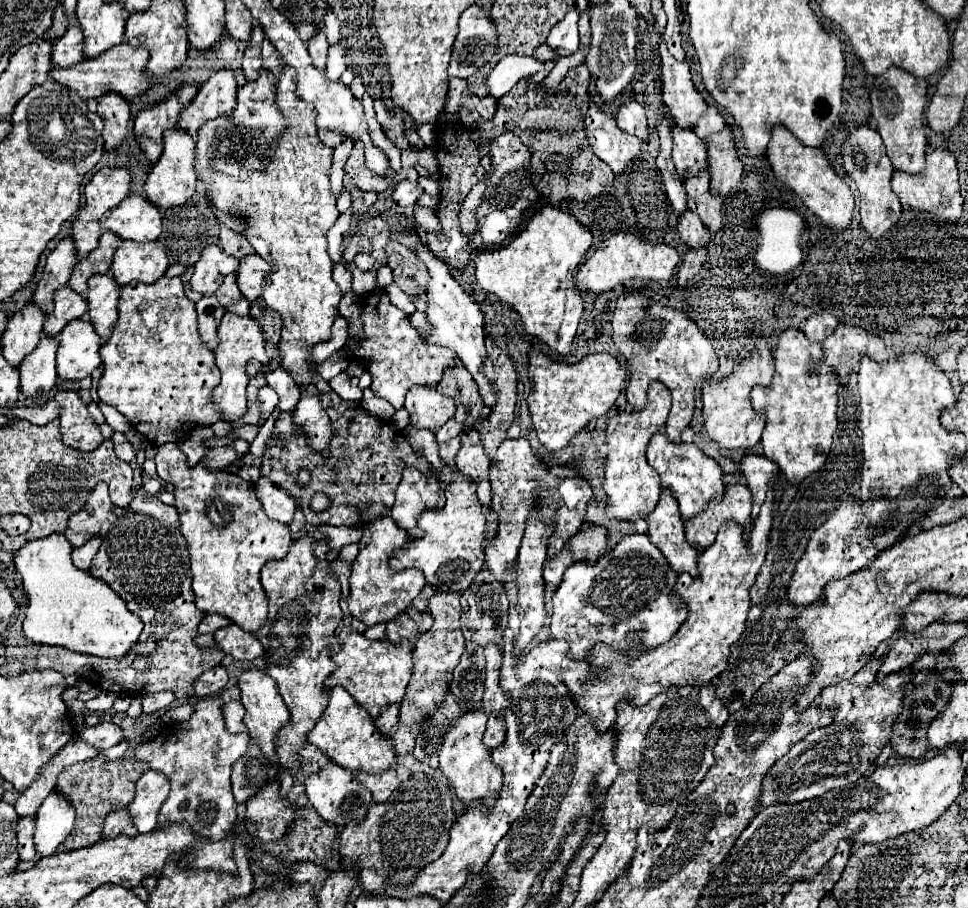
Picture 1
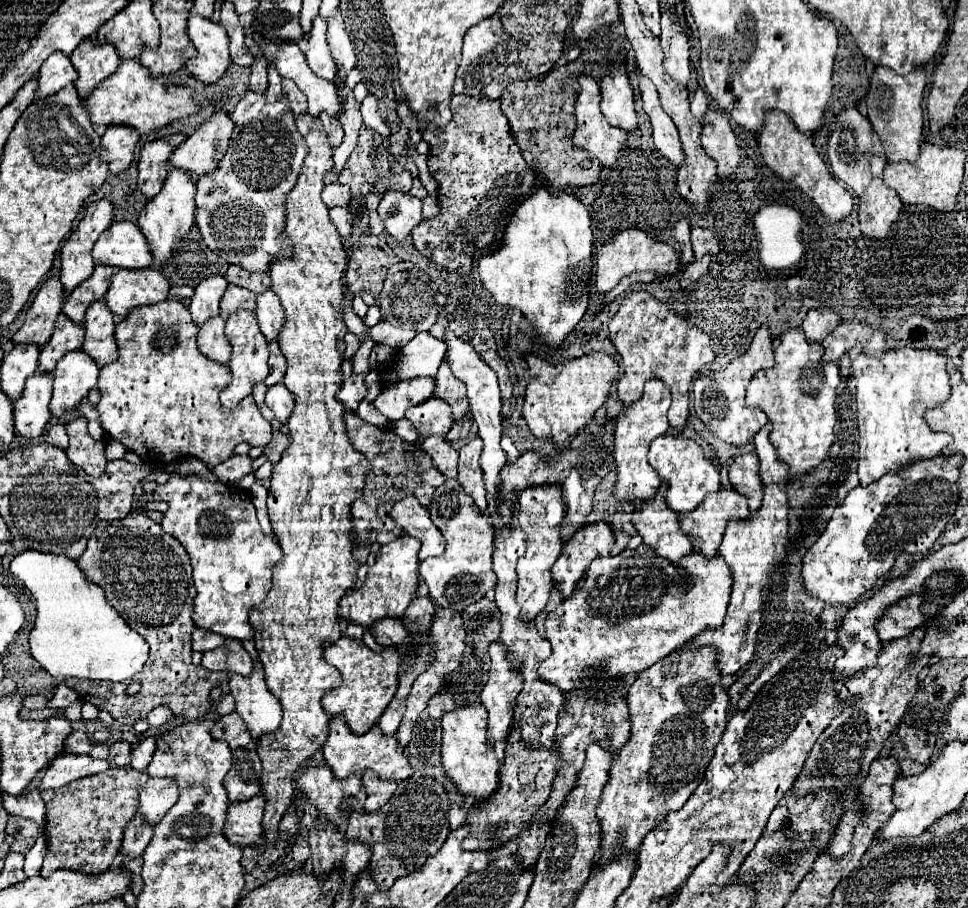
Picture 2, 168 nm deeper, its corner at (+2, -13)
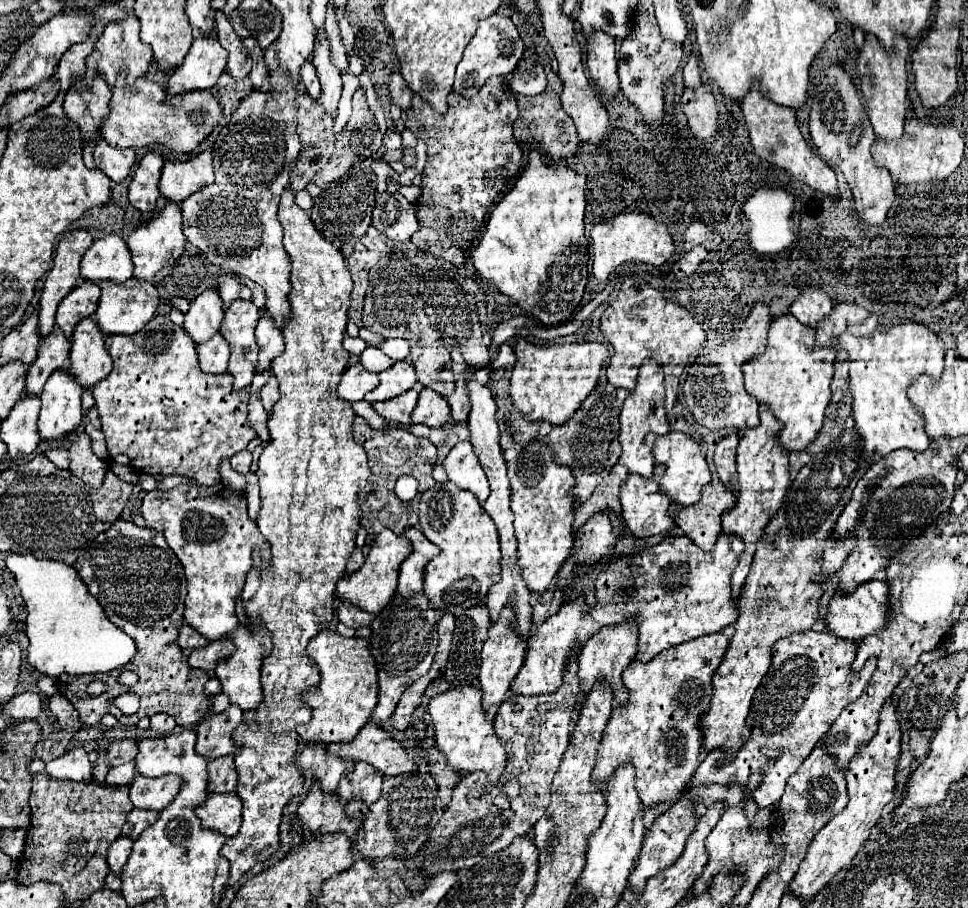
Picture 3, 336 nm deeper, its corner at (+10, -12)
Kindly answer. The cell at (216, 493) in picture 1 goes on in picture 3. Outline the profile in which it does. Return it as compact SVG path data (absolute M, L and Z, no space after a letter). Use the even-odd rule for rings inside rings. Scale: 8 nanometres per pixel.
M179 484L171 490L147 492L143 496L141 514L149 528L165 536L169 548L177 554L185 568L185 622L207 640L223 638L235 632L239 626L235 600L243 590L247 572L253 568L253 552L259 552L265 564L269 564L271 558L263 534L259 534L257 524L247 516L245 496L229 492L223 484Z

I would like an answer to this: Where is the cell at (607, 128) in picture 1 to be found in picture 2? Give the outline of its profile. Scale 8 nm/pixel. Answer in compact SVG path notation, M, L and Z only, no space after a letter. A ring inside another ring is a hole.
M579 75L579 97L575 101L575 117L577 117L577 129L573 135L573 143L577 147L587 149L593 157L597 157L601 161L603 167L611 167L617 161L619 151L627 145L627 133L619 127L609 125L609 121L603 117L599 103L601 103L601 93L599 93L599 83L593 77L587 75Z

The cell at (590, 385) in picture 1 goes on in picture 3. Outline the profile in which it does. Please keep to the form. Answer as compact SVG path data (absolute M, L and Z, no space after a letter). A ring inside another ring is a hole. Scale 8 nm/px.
M517 340L515 344L517 362L511 376L511 400L515 408L529 422L551 422L559 426L575 414L579 404L595 388L603 360L609 356L607 346L599 342L581 342L581 344L563 344L541 348L527 340Z

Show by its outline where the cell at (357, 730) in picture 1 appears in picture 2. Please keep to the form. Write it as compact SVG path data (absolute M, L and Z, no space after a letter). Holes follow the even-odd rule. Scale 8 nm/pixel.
M341 715L333 717L329 723L329 737L323 745L323 753L325 753L325 763L333 769L335 777L339 779L345 779L351 773L363 775L363 771L369 771L369 769L375 771L381 779L391 779L391 781L407 779L413 775L405 749L399 747L395 737L385 735L377 725L373 725L365 735L353 735L349 727L343 723Z

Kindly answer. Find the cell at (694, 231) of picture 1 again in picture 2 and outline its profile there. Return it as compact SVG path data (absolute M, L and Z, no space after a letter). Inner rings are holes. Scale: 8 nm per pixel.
M693 227L691 229L691 243L693 243L693 253L695 257L703 257L703 255L717 255L719 253L719 241L715 239L711 229L701 229L701 227Z

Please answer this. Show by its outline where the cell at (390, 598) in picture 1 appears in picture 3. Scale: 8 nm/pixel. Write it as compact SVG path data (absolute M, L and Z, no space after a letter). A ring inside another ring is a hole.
M383 530L381 534L375 536L369 556L365 558L365 564L361 566L361 570L357 570L355 574L345 574L335 588L335 596L343 602L349 602L361 610L379 614L389 600L395 596L395 586L397 586L397 576L399 576L399 566L401 562L413 552L411 542L405 536L399 536L391 530Z

